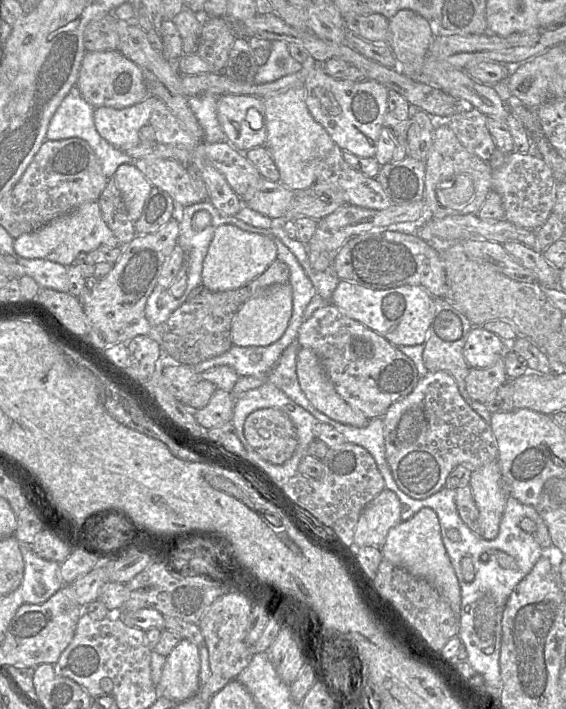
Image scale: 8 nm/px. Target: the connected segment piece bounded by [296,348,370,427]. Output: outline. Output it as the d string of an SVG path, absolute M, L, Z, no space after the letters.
M301 348L297 355L296 372L299 385L310 403L329 418L346 425L364 427L370 419L355 411L335 390L318 356L309 348Z

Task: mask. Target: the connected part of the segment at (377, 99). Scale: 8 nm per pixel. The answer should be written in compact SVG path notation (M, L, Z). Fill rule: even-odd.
M317 62L304 89L309 112L337 146L359 157L374 158L385 117L389 113L389 90L384 85L371 79L359 83L334 79L325 73L323 63Z

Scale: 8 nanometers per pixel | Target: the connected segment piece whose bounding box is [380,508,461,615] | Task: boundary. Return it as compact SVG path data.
M422 508L411 519L401 521L388 532L380 548L384 559L403 568L411 575L428 581L458 615L461 609L461 590L455 570L442 540L441 527L436 512Z

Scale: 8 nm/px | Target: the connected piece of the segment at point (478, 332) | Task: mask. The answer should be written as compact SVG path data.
M473 326L463 347L463 356L471 369L488 368L503 358L508 343L498 335L479 326Z

